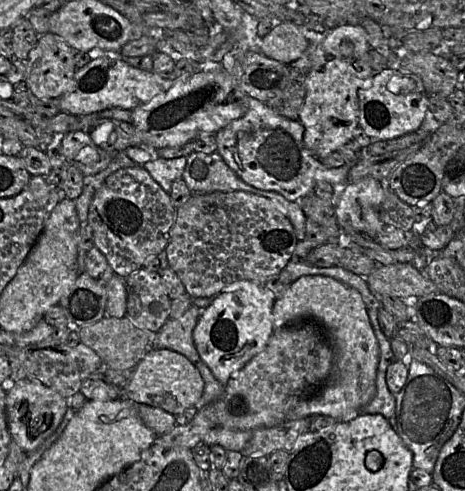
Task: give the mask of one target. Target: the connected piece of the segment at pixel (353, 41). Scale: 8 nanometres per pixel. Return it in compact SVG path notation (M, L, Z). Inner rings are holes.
M342 25L330 29L326 33L306 31L308 39L316 42L312 67L306 77L306 96L299 113L299 121L304 126L304 145L318 159L328 156L354 138L359 126L358 91L364 86L375 71L371 67L371 47L366 30L359 25Z

